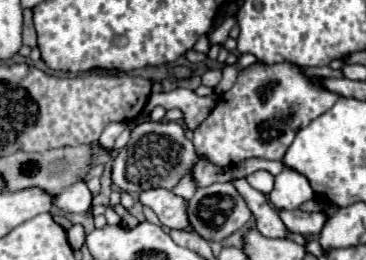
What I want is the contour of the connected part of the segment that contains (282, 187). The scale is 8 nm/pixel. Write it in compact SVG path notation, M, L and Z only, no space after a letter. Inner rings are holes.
M284 168L276 176L276 186L272 194L268 196L270 202L278 210L294 210L300 204L314 198L314 190L310 188L310 182L300 172L294 172L294 168Z

